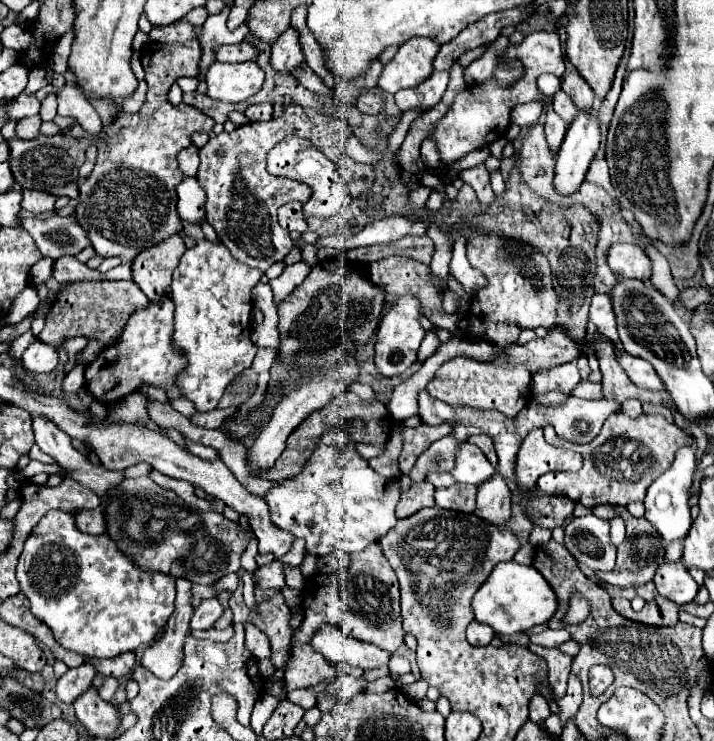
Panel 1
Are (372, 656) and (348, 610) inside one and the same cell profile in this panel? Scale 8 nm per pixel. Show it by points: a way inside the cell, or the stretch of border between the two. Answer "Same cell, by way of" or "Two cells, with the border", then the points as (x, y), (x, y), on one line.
Two cells, with the border (325, 625), (334, 625), (343, 630), (345, 635), (359, 641), (366, 641), (367, 643), (377, 645), (377, 647), (381, 647), (381, 649), (392, 654)

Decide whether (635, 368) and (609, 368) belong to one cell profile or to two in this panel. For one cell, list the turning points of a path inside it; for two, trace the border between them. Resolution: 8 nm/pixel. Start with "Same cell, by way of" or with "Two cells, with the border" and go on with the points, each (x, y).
Two cells, with the border (614, 347), (617, 363), (623, 368), (630, 382), (634, 383), (634, 386), (642, 387), (649, 391), (659, 392), (665, 390)

